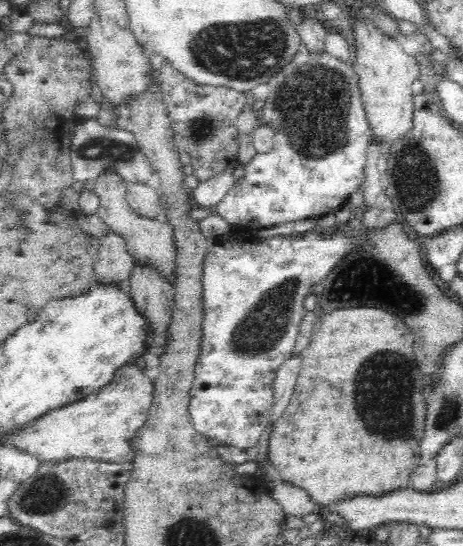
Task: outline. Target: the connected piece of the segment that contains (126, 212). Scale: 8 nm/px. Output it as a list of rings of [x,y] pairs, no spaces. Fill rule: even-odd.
[[[107,171],[95,180],[93,191],[99,196],[97,215],[111,229],[123,236],[128,253],[135,258],[136,263],[149,264],[161,270],[165,278],[172,278],[175,259],[174,235],[172,227],[160,219],[149,219],[131,209],[126,200],[128,184],[117,173]]]

